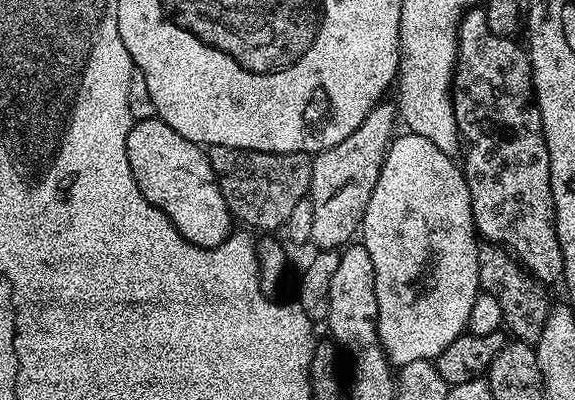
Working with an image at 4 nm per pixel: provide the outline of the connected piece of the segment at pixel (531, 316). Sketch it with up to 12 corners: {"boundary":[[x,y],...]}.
{"boundary":[[478,247],[481,289],[519,342],[536,344],[552,304],[517,258]]}

